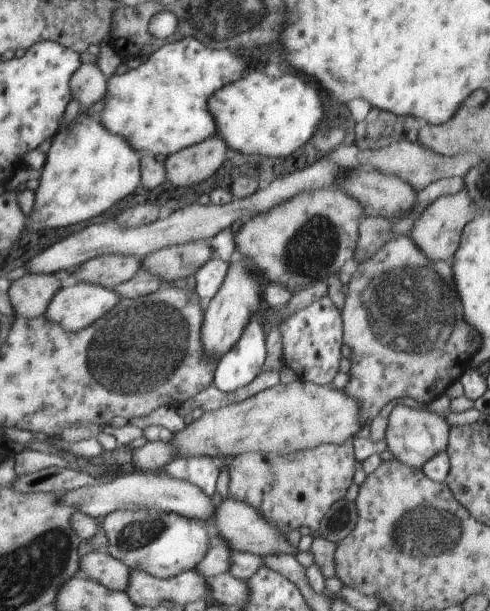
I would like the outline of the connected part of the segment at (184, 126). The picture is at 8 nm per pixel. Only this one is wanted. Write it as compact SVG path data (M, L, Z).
M193 37L183 38L161 46L156 52L149 55L147 61L135 69L121 75L113 75L107 80L105 104L98 117L101 126L111 134L117 134L129 142L129 146L138 152L151 153L154 156L169 156L182 148L203 142L209 136L217 133L217 124L213 114L207 108L209 98L218 92L219 88L239 80L246 74L247 62L245 58L237 56L237 49L217 50L201 44Z

